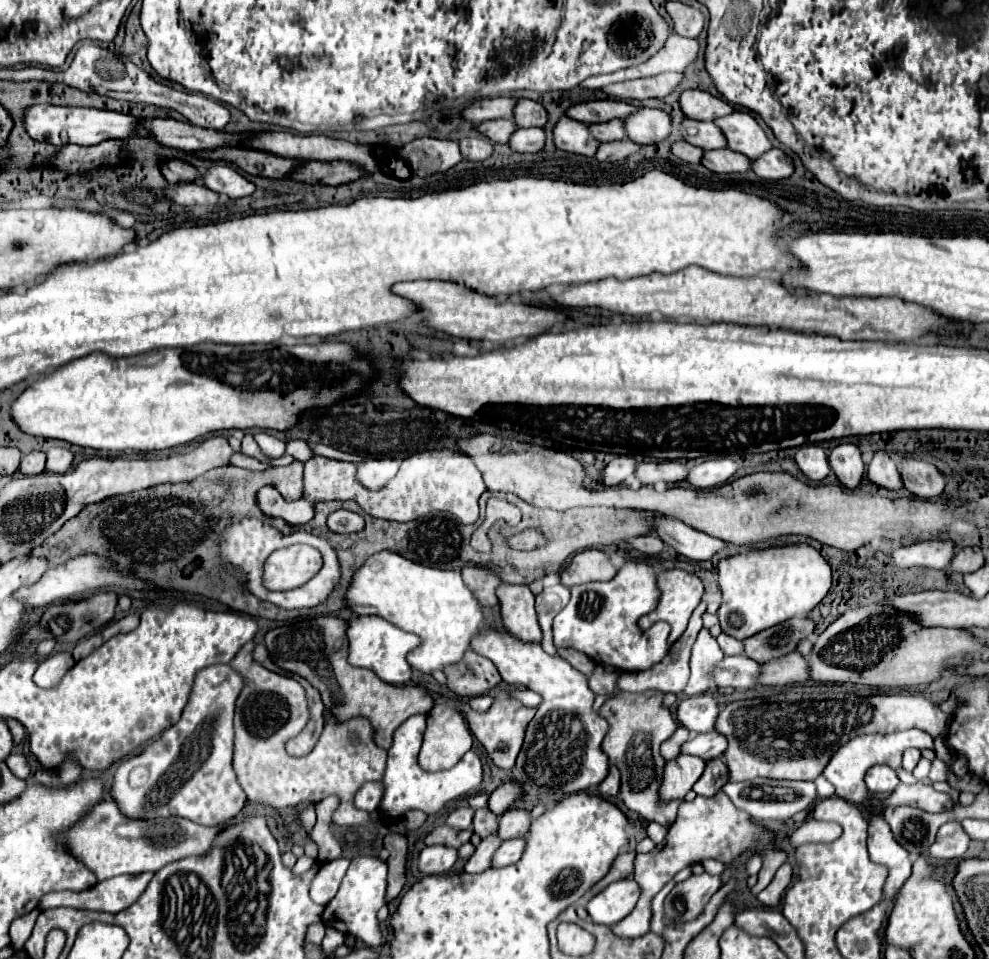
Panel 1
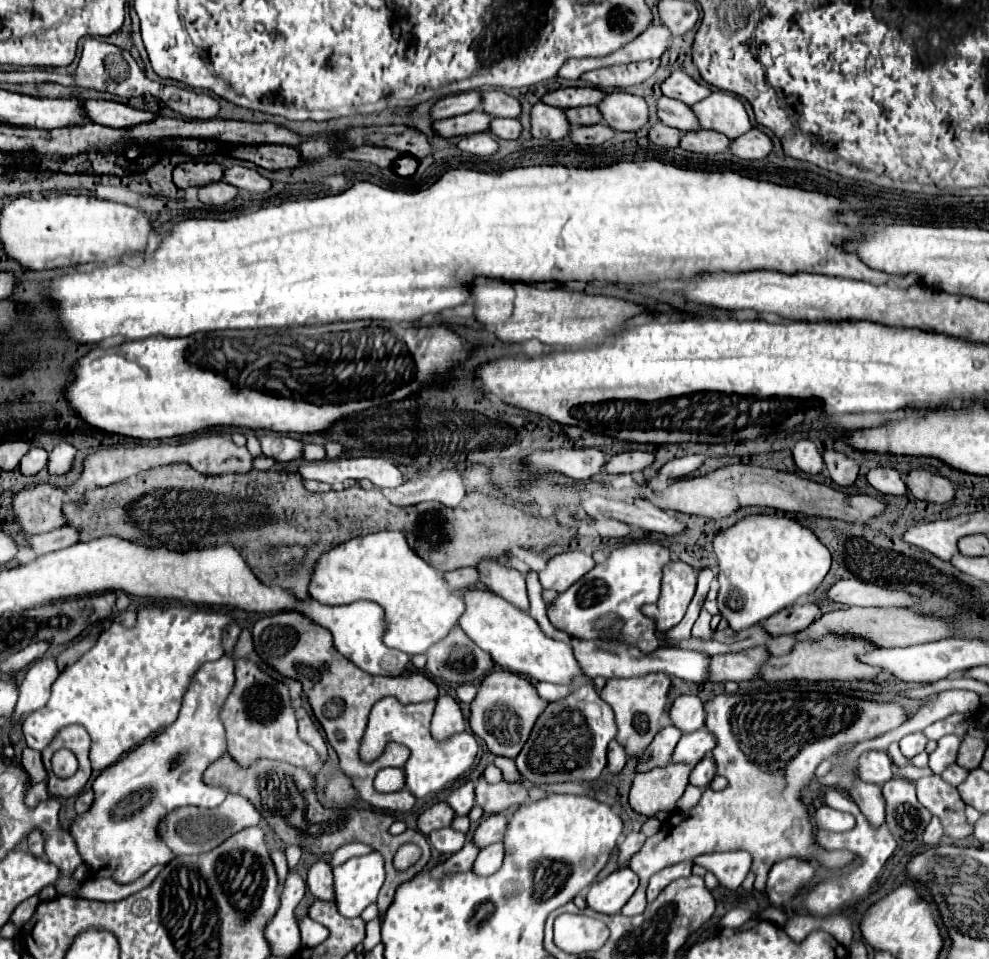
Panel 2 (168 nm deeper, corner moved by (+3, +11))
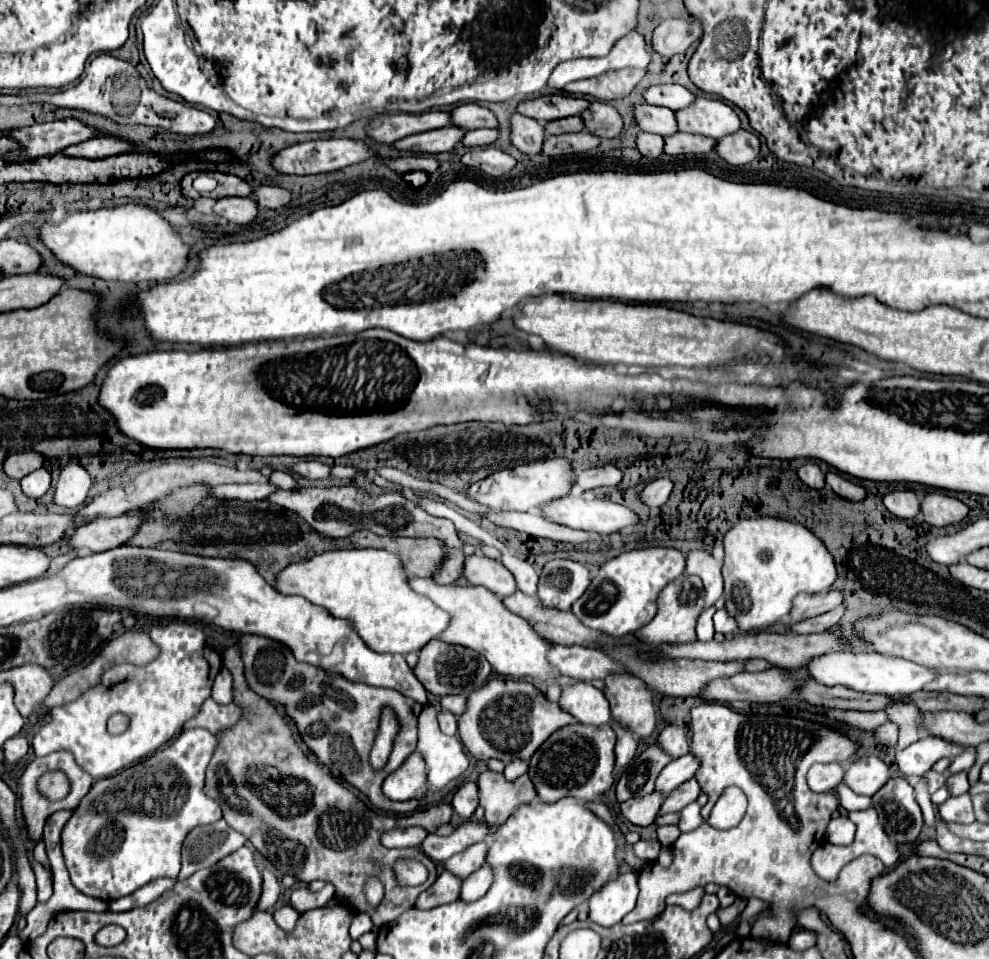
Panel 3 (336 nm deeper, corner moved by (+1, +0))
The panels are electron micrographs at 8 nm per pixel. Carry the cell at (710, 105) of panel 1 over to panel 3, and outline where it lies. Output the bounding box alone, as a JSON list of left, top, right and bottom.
[641,85,695,111]

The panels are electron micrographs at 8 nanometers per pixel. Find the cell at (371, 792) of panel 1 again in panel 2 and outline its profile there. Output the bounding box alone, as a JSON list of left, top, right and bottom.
[373,768,405,792]

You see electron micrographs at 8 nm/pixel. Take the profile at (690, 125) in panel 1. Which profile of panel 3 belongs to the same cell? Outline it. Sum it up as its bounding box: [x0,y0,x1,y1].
[633,103,677,137]

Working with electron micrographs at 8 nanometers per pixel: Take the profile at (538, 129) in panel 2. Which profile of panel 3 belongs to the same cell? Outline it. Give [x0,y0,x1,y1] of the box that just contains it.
[509,113,545,155]

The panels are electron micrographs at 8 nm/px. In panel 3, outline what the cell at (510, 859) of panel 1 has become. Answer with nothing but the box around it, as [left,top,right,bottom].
[461,865,493,901]

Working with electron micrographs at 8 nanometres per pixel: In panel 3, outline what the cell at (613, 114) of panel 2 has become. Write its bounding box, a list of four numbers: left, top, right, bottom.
[581,101,623,137]

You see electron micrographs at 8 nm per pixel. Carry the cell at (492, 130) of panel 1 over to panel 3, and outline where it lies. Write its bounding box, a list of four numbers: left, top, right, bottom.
[393,125,465,155]

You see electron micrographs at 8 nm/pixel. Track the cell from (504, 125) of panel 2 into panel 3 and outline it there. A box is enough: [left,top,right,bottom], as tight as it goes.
[461,129,497,147]

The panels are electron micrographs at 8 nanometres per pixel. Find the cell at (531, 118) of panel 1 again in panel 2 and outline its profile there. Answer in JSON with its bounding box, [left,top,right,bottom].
[483,90,521,118]

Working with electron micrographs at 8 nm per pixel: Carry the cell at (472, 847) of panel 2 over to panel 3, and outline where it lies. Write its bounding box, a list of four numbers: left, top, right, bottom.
[415,871,463,909]

